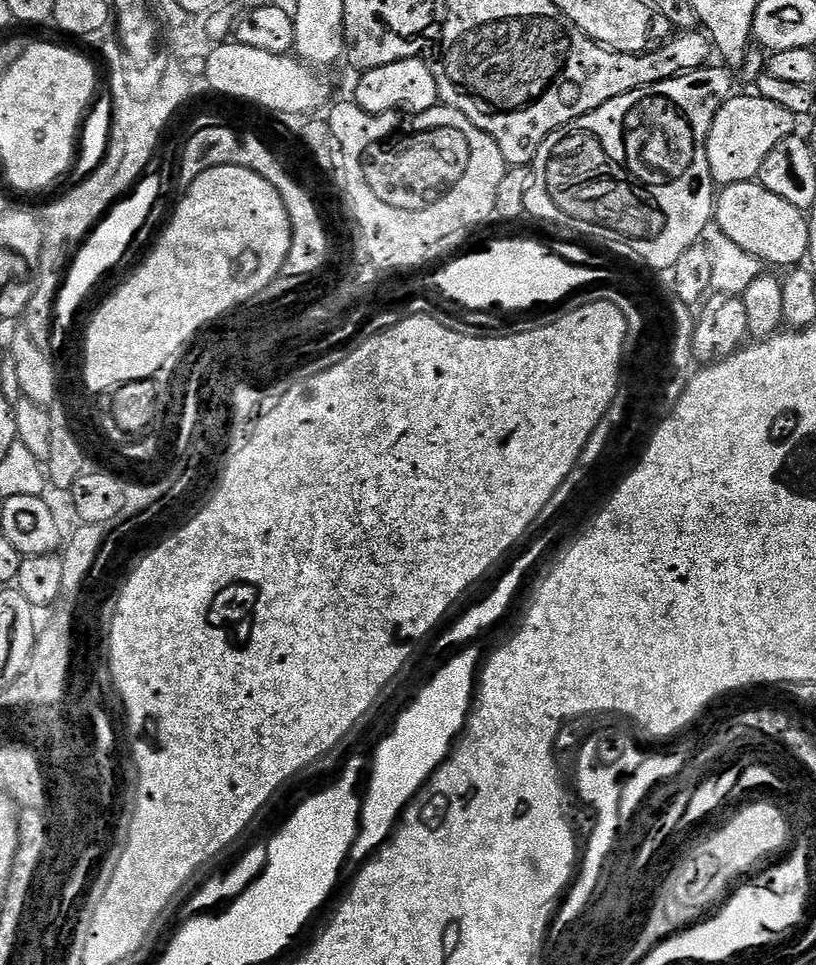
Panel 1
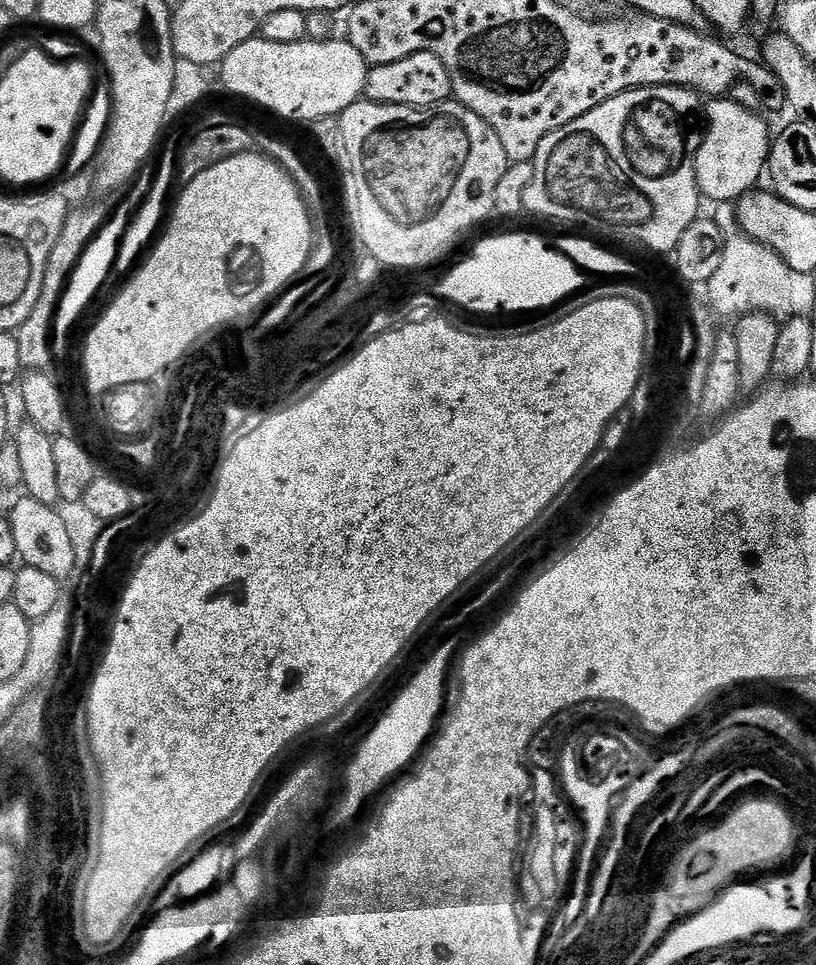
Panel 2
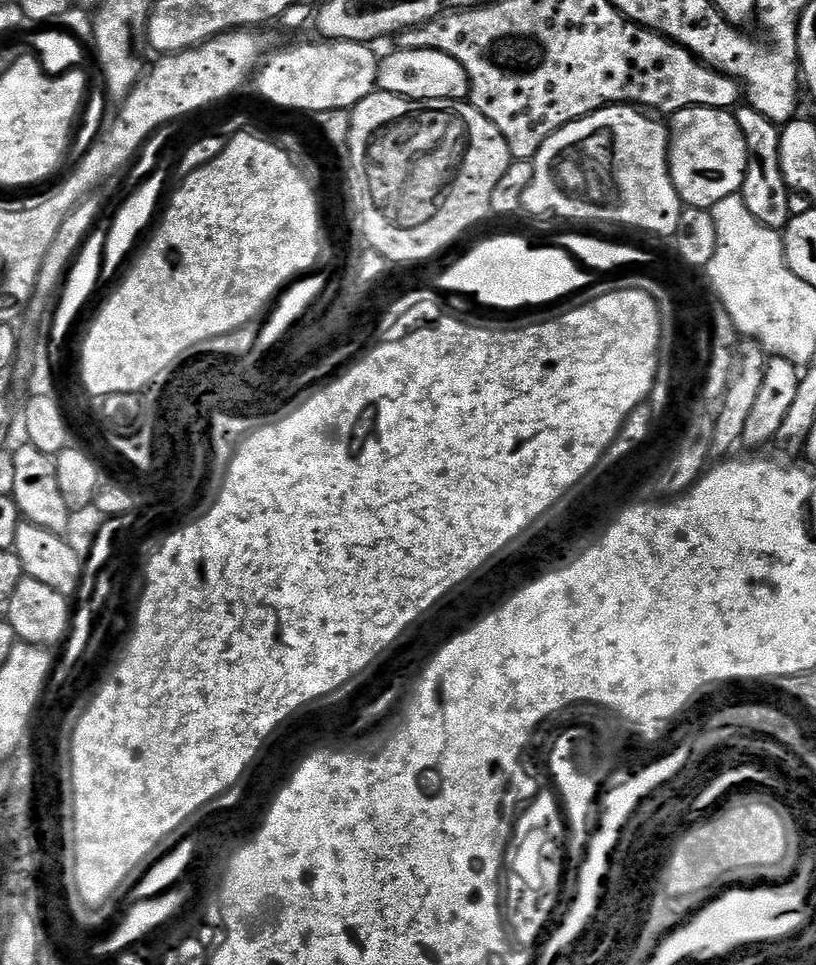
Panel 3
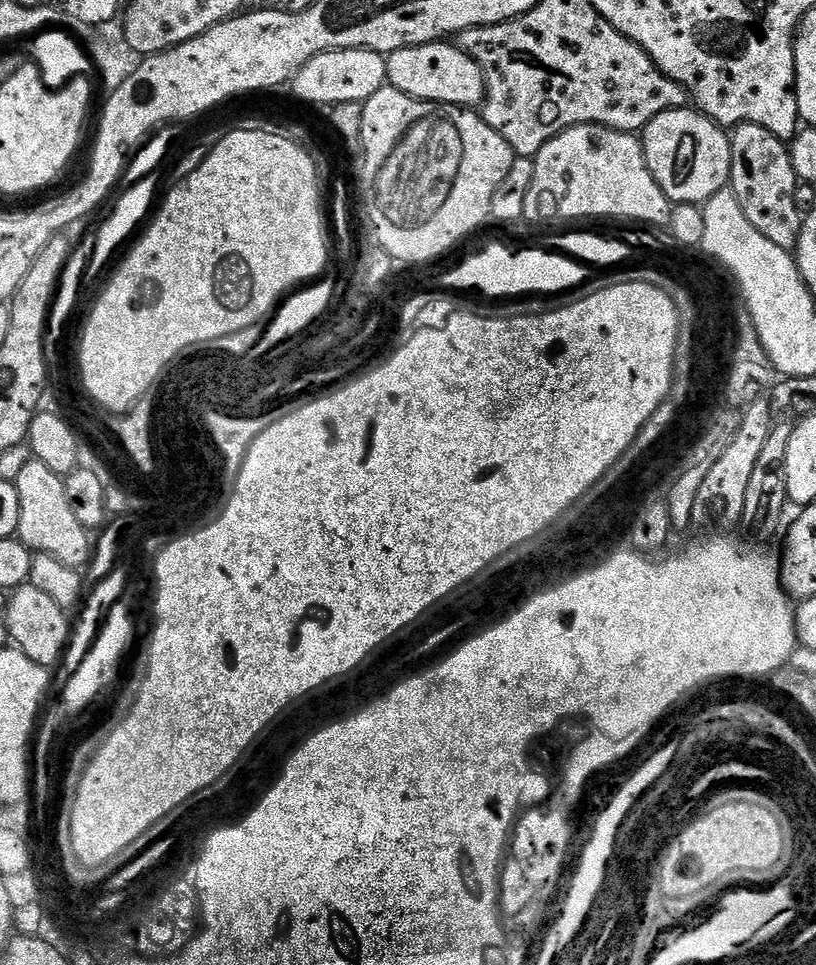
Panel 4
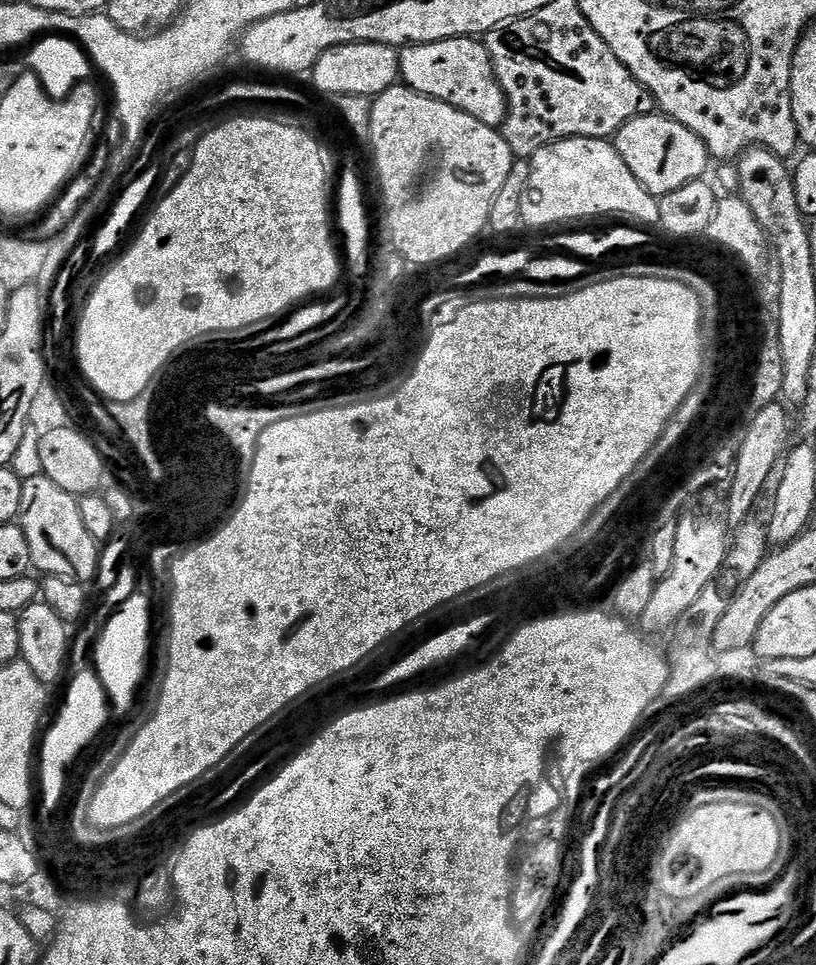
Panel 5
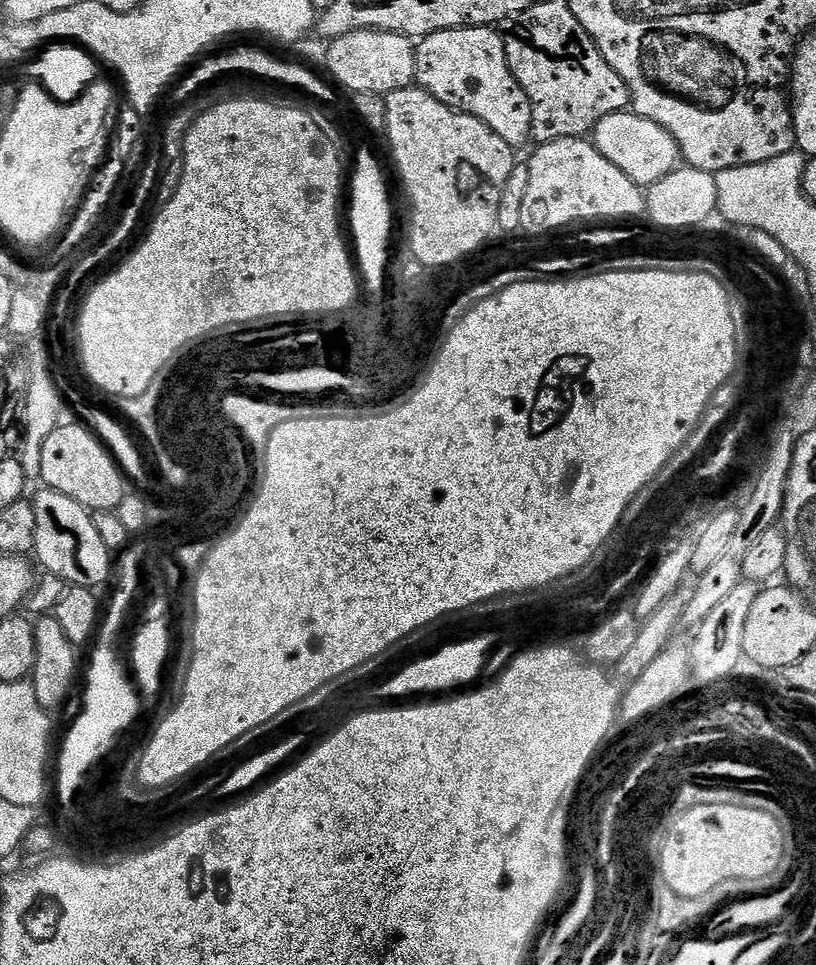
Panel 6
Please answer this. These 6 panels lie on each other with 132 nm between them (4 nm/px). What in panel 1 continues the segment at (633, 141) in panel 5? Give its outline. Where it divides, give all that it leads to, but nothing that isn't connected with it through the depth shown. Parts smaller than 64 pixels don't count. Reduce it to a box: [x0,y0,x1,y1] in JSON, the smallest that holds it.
[708,94,797,186]

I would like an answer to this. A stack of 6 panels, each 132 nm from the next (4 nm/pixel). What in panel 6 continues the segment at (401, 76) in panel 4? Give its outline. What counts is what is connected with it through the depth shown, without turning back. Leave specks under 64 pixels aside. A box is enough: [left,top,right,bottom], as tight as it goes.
[415,27,532,150]

